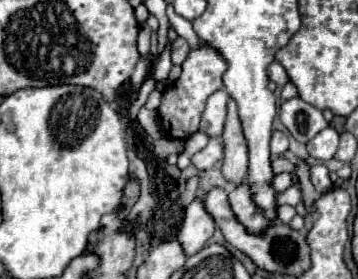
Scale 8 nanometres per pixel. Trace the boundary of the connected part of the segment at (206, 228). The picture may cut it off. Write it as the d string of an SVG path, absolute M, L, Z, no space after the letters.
M205 193L197 195L193 199L193 203L187 207L183 225L177 235L177 239L183 245L187 255L193 255L199 249L203 249L215 231L215 219L211 219L211 215L207 215L207 209L203 207L203 199L205 199Z

